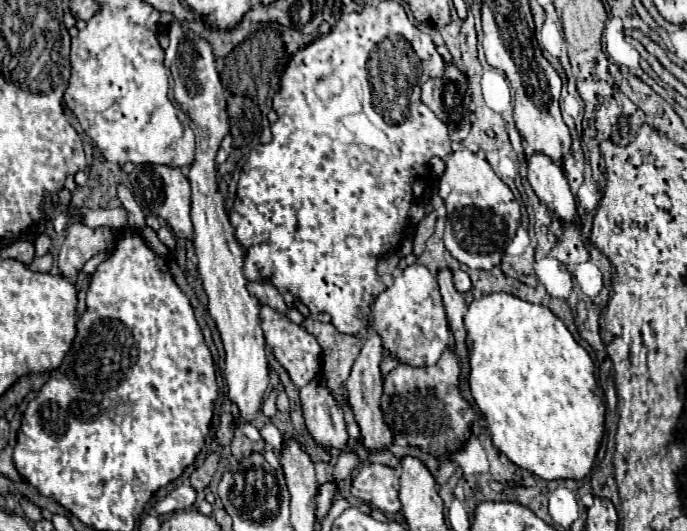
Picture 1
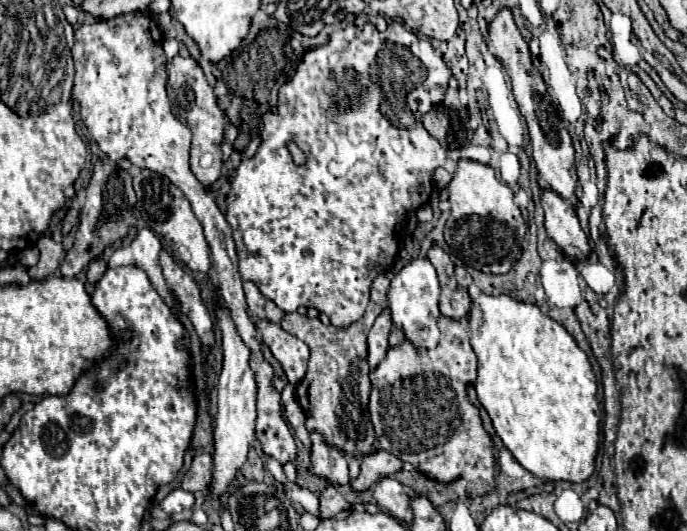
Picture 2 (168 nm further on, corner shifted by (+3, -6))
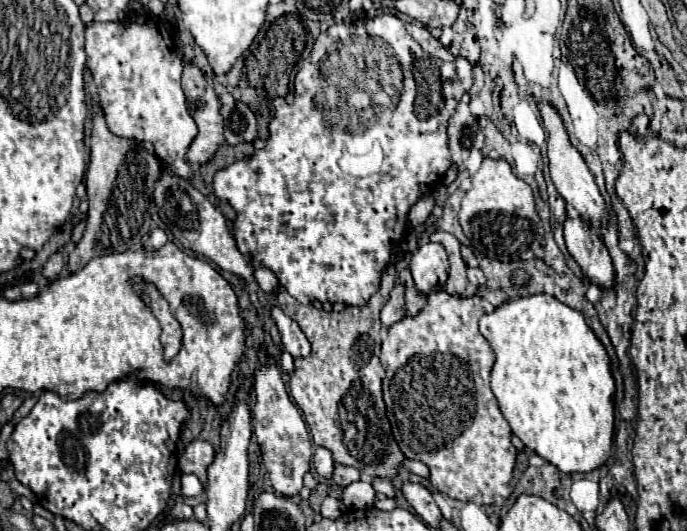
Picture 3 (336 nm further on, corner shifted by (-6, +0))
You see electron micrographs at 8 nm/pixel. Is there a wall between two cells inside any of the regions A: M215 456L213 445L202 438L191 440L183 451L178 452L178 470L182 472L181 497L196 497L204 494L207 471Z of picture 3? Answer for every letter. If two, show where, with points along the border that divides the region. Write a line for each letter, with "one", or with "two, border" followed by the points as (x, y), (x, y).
A: two, border (182, 474), (191, 472), (204, 486)

